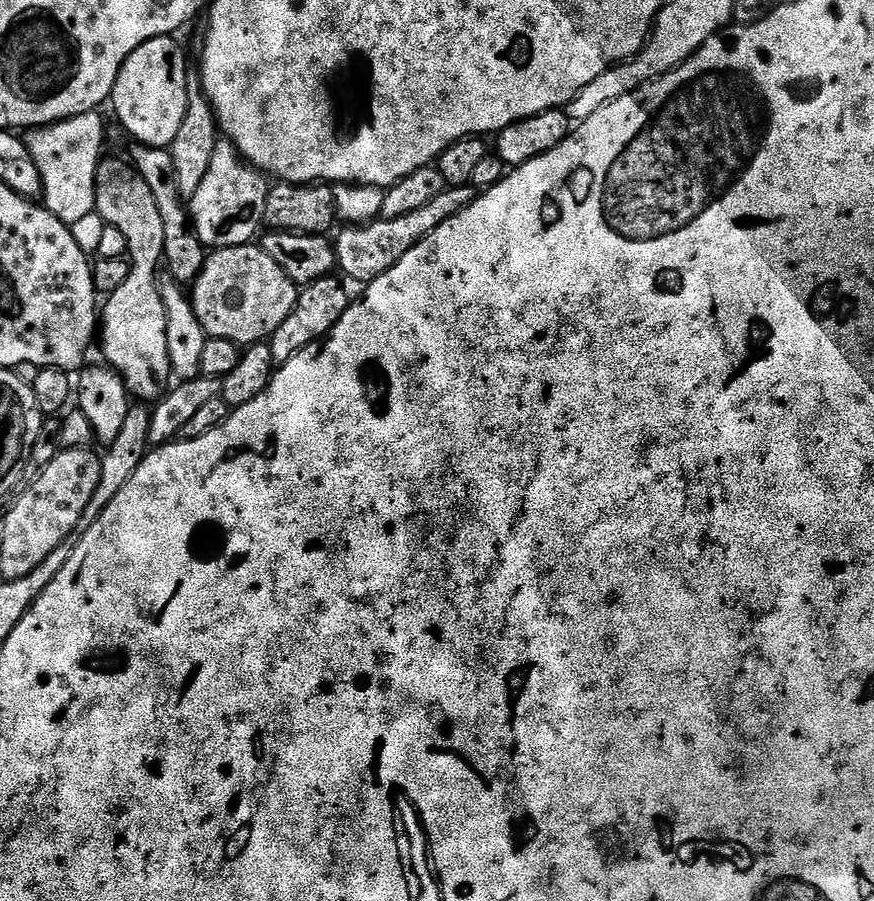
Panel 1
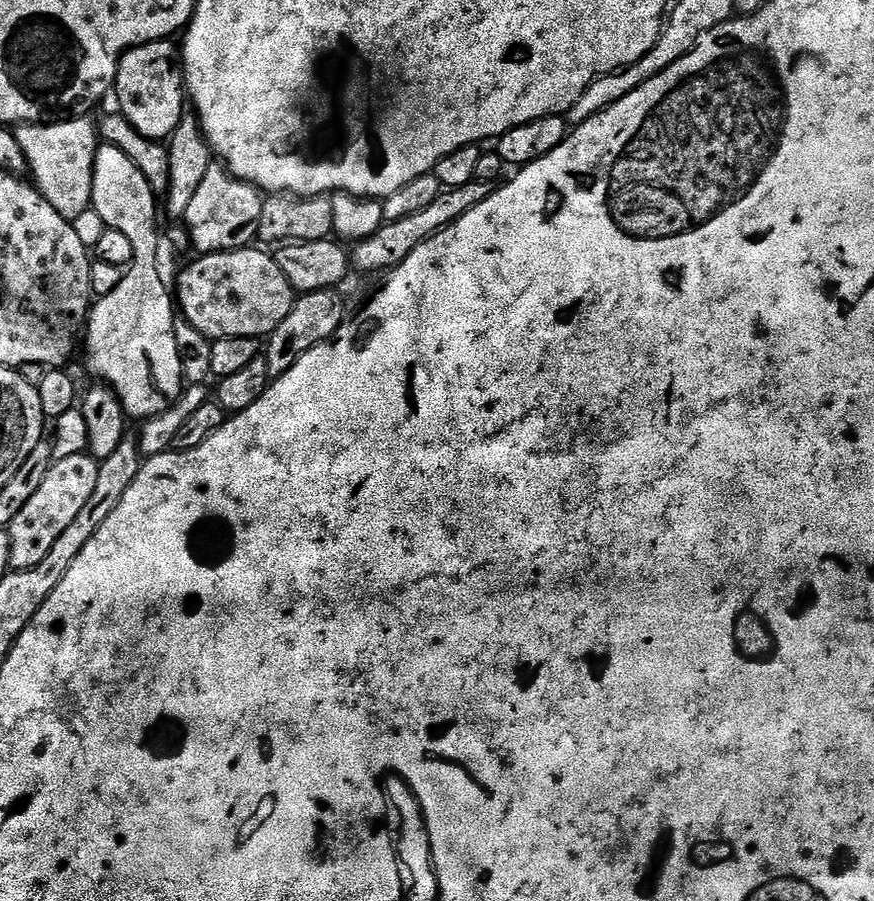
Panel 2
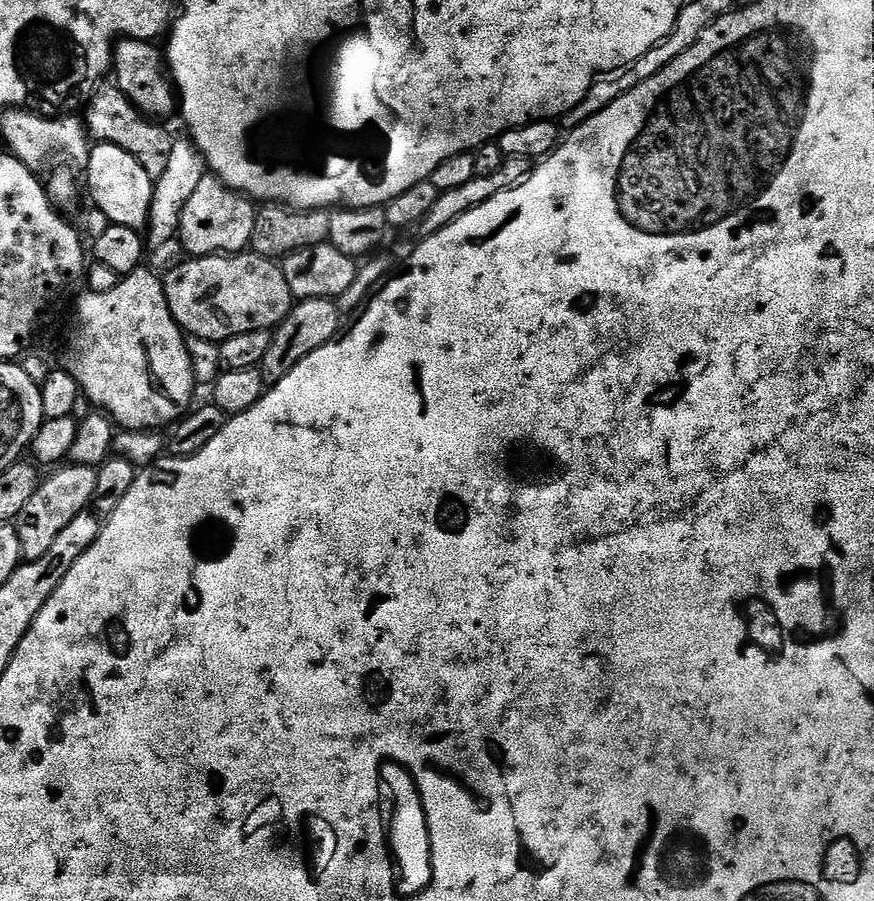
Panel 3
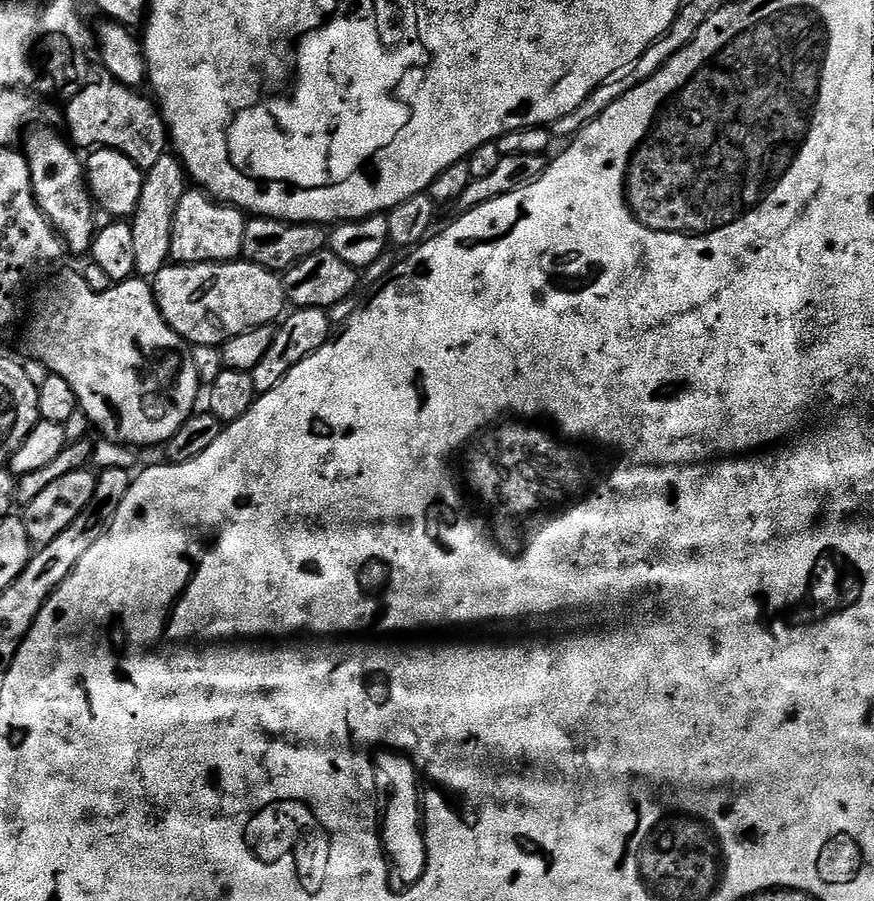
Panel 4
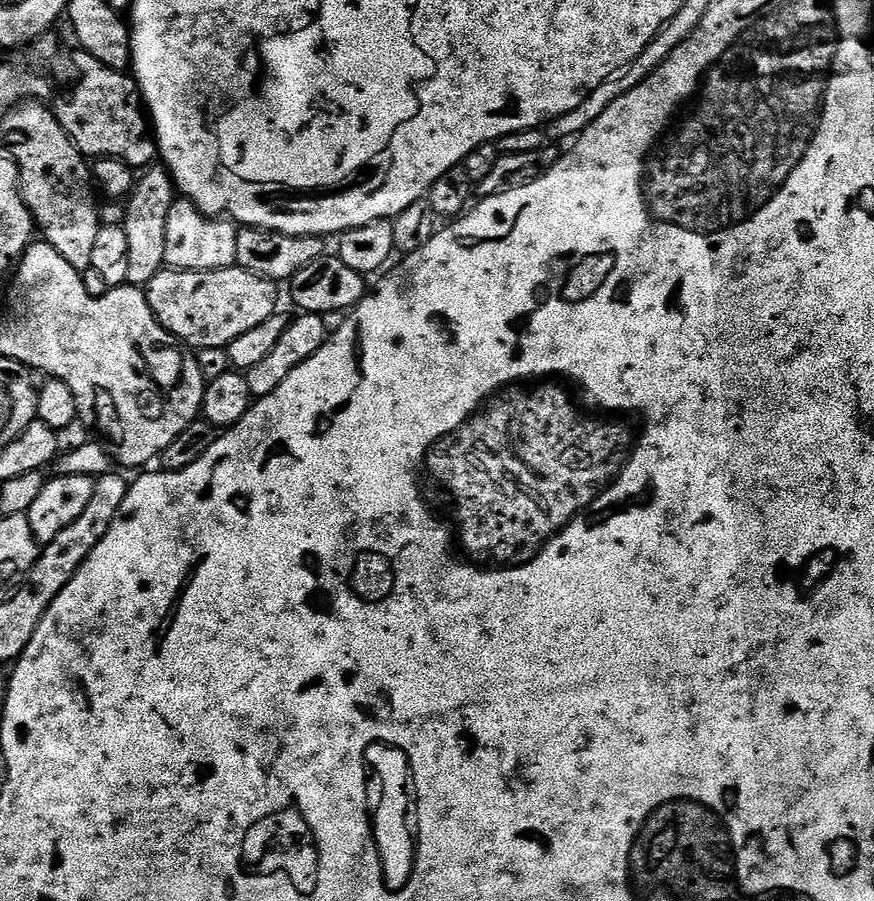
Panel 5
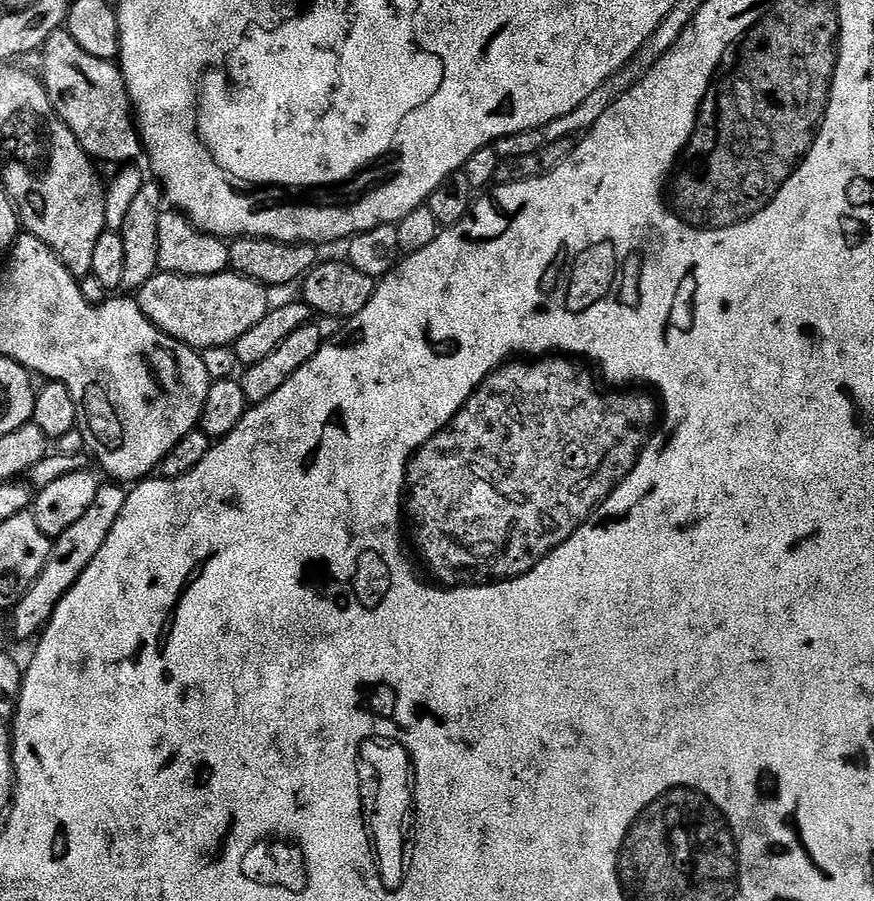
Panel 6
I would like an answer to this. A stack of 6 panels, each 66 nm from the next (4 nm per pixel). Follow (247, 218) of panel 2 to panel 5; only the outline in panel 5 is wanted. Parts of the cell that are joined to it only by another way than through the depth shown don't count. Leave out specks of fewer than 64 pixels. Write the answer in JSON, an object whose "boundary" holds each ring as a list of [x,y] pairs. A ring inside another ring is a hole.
{"boundary":[[[178,198],[166,218],[165,265],[178,272],[205,272],[236,267],[238,254],[237,225],[227,218],[207,216],[192,200]]]}

